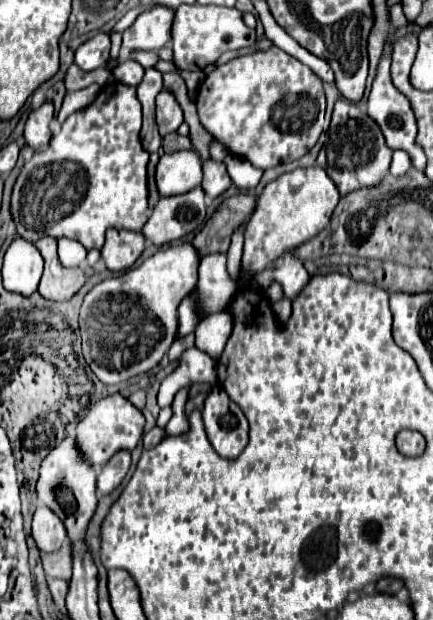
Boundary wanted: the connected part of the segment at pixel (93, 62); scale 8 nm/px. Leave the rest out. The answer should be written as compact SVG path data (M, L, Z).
M98 33L76 49L74 63L80 69L92 71L104 67L108 63L108 57L110 57L110 37L106 33Z

